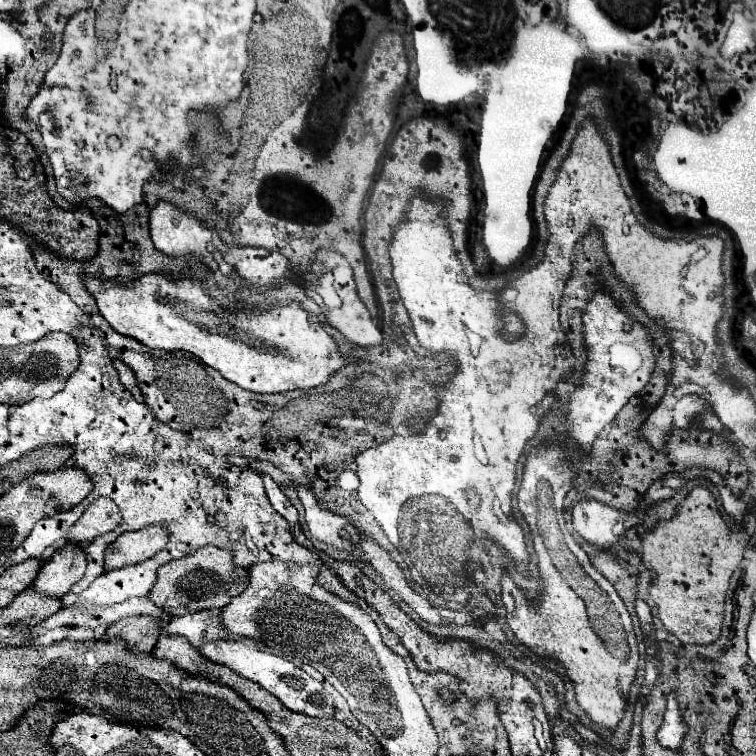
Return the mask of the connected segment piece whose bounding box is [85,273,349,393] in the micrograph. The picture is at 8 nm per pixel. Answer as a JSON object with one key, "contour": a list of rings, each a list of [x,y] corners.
{"contour":[[[153,273],[153,275],[145,275],[145,277],[137,279],[137,281],[133,281],[131,285],[119,285],[119,283],[115,283],[115,281],[97,281],[97,279],[89,279],[89,277],[85,279],[85,285],[87,285],[89,293],[93,293],[93,297],[97,299],[97,307],[99,307],[101,315],[109,321],[109,325],[111,325],[115,331],[119,331],[119,333],[123,333],[123,335],[131,335],[131,337],[135,337],[137,341],[141,341],[143,345],[147,345],[147,347],[151,347],[151,349],[165,349],[165,351],[181,349],[181,351],[189,351],[189,353],[197,355],[205,365],[211,365],[213,369],[221,371],[223,377],[227,377],[229,381],[237,383],[237,385],[239,385],[241,389],[245,389],[245,391],[253,391],[253,393],[285,393],[285,391],[291,391],[291,389],[317,387],[317,385],[323,385],[323,383],[329,379],[329,375],[331,375],[333,371],[337,371],[339,367],[343,367],[343,365],[349,361],[349,357],[343,357],[343,355],[337,353],[335,341],[323,331],[323,327],[319,325],[317,317],[315,317],[315,315],[309,315],[299,303],[285,303],[285,305],[281,305],[281,307],[273,307],[273,309],[265,309],[265,311],[227,313],[227,311],[219,309],[211,299],[173,299],[173,291],[167,291],[167,289],[169,289],[167,283],[165,283],[165,287],[161,287],[161,281],[163,281],[163,277],[159,277],[157,273]]]}

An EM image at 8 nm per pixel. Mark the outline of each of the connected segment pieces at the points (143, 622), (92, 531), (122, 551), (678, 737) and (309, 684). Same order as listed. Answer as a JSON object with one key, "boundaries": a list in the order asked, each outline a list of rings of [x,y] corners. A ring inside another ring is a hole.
{"boundaries":[[[[139,615],[139,617],[127,617],[121,619],[117,623],[113,623],[107,633],[101,637],[101,641],[109,641],[113,635],[125,639],[125,645],[131,653],[151,653],[155,647],[155,641],[159,637],[159,627],[157,623],[147,617],[147,615]]],[[[97,499],[93,501],[79,521],[67,531],[69,543],[87,543],[97,539],[103,533],[109,533],[119,525],[121,513],[111,499]]],[[[149,525],[133,533],[123,533],[105,551],[105,571],[143,563],[157,551],[161,551],[167,541],[169,531],[159,525]]],[[[669,695],[667,697],[667,711],[665,711],[665,719],[659,727],[659,733],[657,733],[657,739],[663,743],[663,747],[669,747],[669,749],[679,749],[681,747],[681,741],[683,741],[683,735],[685,735],[687,727],[681,719],[681,713],[679,713],[679,707],[677,707],[677,701],[675,701],[675,695]]],[[[215,641],[215,643],[207,643],[201,653],[211,659],[213,663],[219,665],[227,665],[231,667],[237,675],[259,683],[265,691],[269,691],[271,695],[275,695],[285,707],[289,707],[295,713],[305,713],[309,717],[317,717],[317,719],[331,719],[335,717],[335,703],[333,697],[325,691],[323,683],[319,683],[317,679],[313,679],[311,675],[307,675],[301,667],[293,665],[291,661],[265,653],[265,651],[257,651],[253,647],[247,647],[243,641]]]]}

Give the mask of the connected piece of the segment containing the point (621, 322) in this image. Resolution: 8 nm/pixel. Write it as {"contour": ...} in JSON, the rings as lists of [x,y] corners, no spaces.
{"contour":[[[599,291],[589,307],[585,309],[585,345],[589,349],[587,373],[581,379],[581,387],[569,397],[569,435],[585,451],[591,449],[591,443],[597,439],[599,431],[613,421],[617,411],[629,401],[631,395],[639,393],[651,377],[655,355],[651,353],[651,339],[647,331],[635,321],[629,319],[631,329],[627,331],[627,315]]]}

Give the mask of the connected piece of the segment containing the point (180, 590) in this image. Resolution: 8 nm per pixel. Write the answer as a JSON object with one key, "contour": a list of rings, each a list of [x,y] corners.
{"contour":[[[201,547],[195,553],[159,567],[149,599],[169,617],[183,617],[203,609],[223,609],[247,585],[247,569],[233,565],[233,555],[219,547]]]}

